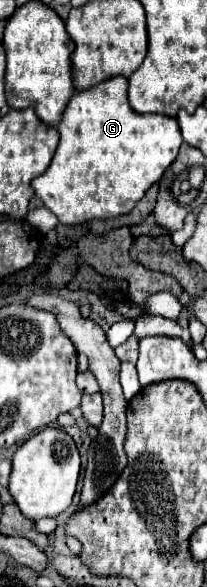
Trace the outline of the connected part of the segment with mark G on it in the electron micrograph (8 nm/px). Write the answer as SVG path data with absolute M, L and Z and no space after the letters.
M111 77L95 87L77 91L61 119L61 143L51 165L31 181L35 195L57 215L63 225L77 225L91 219L109 219L129 213L145 191L161 179L179 153L183 139L173 117L135 113L127 101L127 79Z

